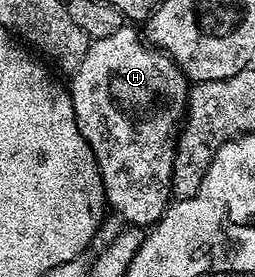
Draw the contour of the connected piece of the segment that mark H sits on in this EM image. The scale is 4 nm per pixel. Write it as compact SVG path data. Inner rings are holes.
M123 23L110 35L93 38L86 53L73 66L74 78L68 81L76 123L92 147L92 155L102 176L107 206L115 209L126 225L153 227L168 208L172 197L170 180L174 170L176 130L183 120L188 96L188 78L167 53L150 44L130 23Z

